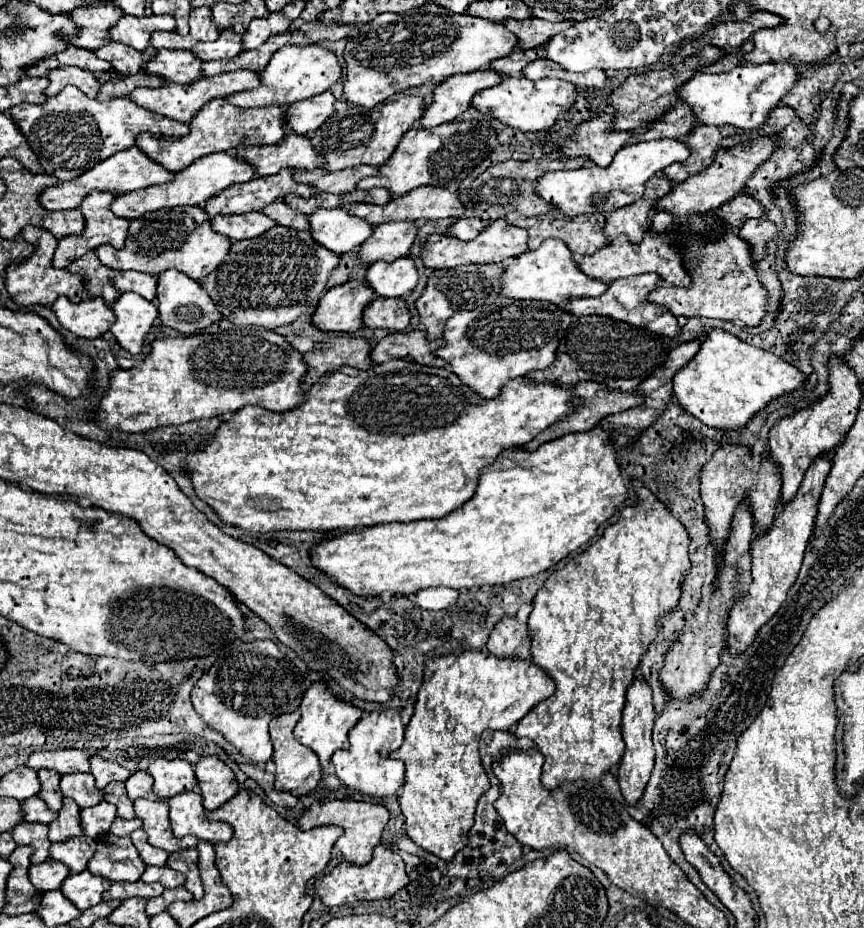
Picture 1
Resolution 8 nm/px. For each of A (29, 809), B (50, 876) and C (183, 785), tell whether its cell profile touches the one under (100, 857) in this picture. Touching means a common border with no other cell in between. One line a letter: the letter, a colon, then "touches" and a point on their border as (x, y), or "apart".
A: apart
B: apart
C: apart

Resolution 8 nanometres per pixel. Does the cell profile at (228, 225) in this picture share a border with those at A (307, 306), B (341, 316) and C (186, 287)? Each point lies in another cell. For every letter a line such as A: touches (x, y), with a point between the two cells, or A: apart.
A: touches (254, 237)
B: apart
C: apart

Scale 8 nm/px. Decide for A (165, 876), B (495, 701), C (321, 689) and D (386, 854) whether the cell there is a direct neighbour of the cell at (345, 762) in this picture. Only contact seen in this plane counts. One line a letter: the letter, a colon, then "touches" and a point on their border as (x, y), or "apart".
A: apart
B: touches (400, 759)
C: touches (348, 740)
D: apart

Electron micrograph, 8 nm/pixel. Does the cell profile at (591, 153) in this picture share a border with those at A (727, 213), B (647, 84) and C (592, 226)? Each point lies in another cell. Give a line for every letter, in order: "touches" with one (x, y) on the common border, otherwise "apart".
A: apart
B: touches (615, 130)
C: apart

